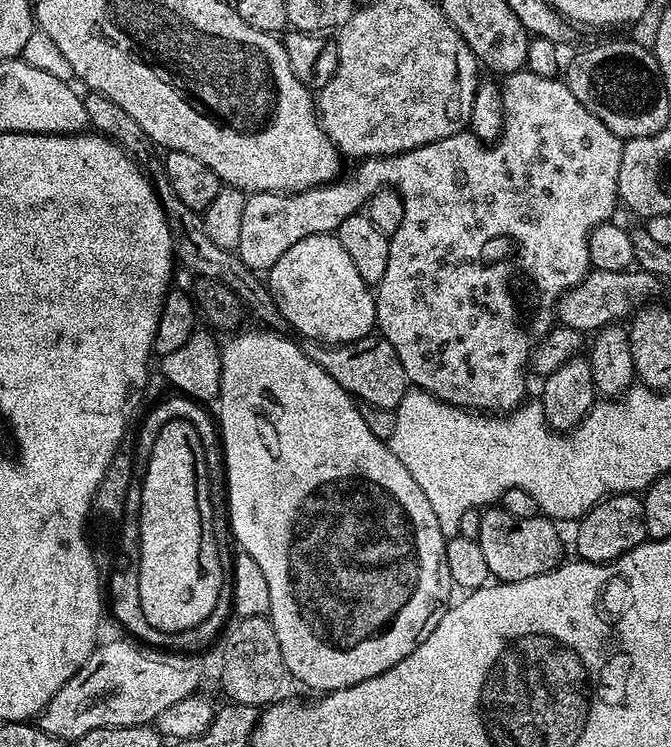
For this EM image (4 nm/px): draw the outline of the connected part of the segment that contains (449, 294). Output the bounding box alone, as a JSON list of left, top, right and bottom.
[236,70,625,414]

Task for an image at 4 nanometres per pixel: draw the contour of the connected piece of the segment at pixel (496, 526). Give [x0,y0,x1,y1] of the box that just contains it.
[479,506,564,584]

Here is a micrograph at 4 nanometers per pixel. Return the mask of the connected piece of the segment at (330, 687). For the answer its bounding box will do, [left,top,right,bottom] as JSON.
[218,331,454,693]

